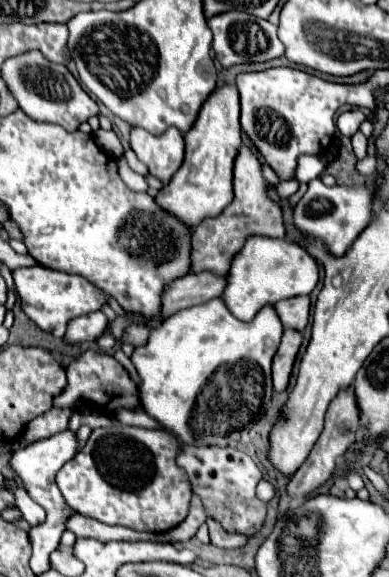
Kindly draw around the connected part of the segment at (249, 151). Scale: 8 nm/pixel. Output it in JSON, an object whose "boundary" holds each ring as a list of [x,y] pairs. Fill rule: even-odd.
{"boundary":[[[243,144],[235,158],[233,190],[235,190],[233,202],[217,218],[209,218],[203,224],[199,224],[199,228],[195,228],[191,238],[191,266],[189,266],[191,274],[211,272],[217,276],[225,276],[231,258],[245,246],[249,236],[269,236],[269,238],[285,236],[281,210],[267,196],[267,182],[261,172],[261,160],[251,144]]]}

